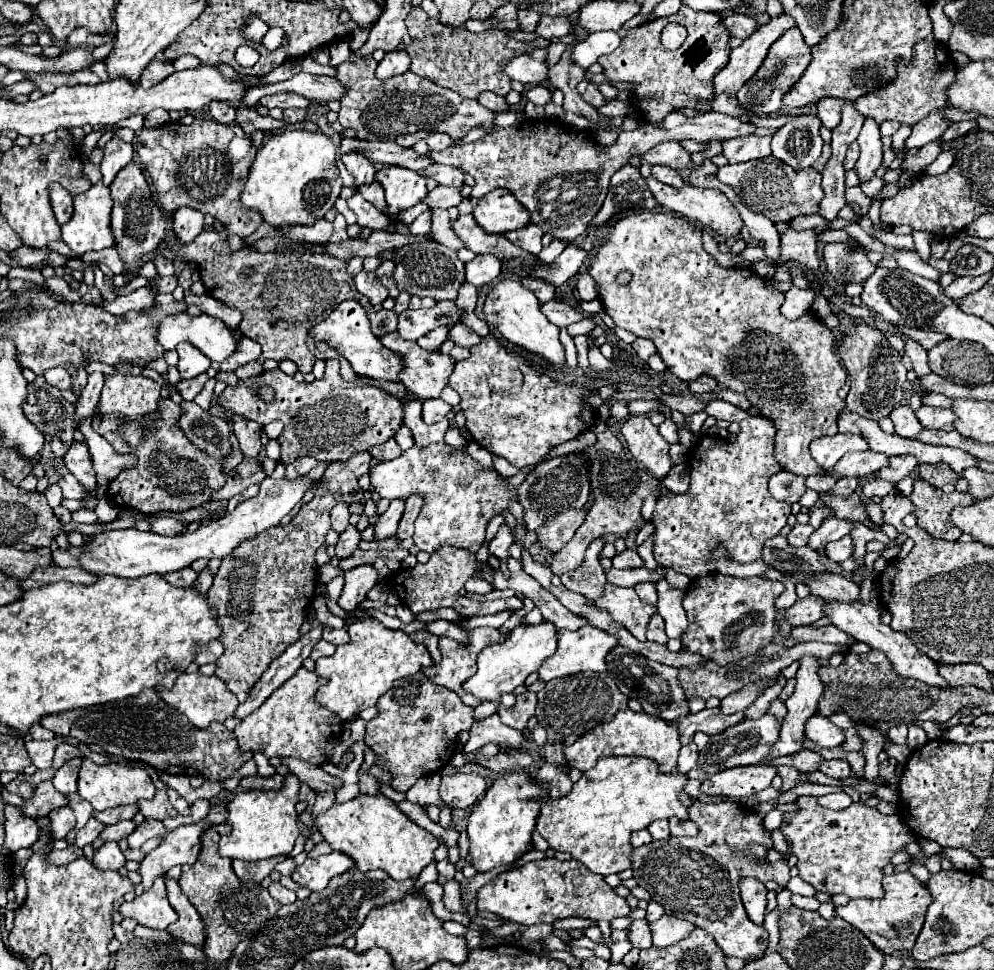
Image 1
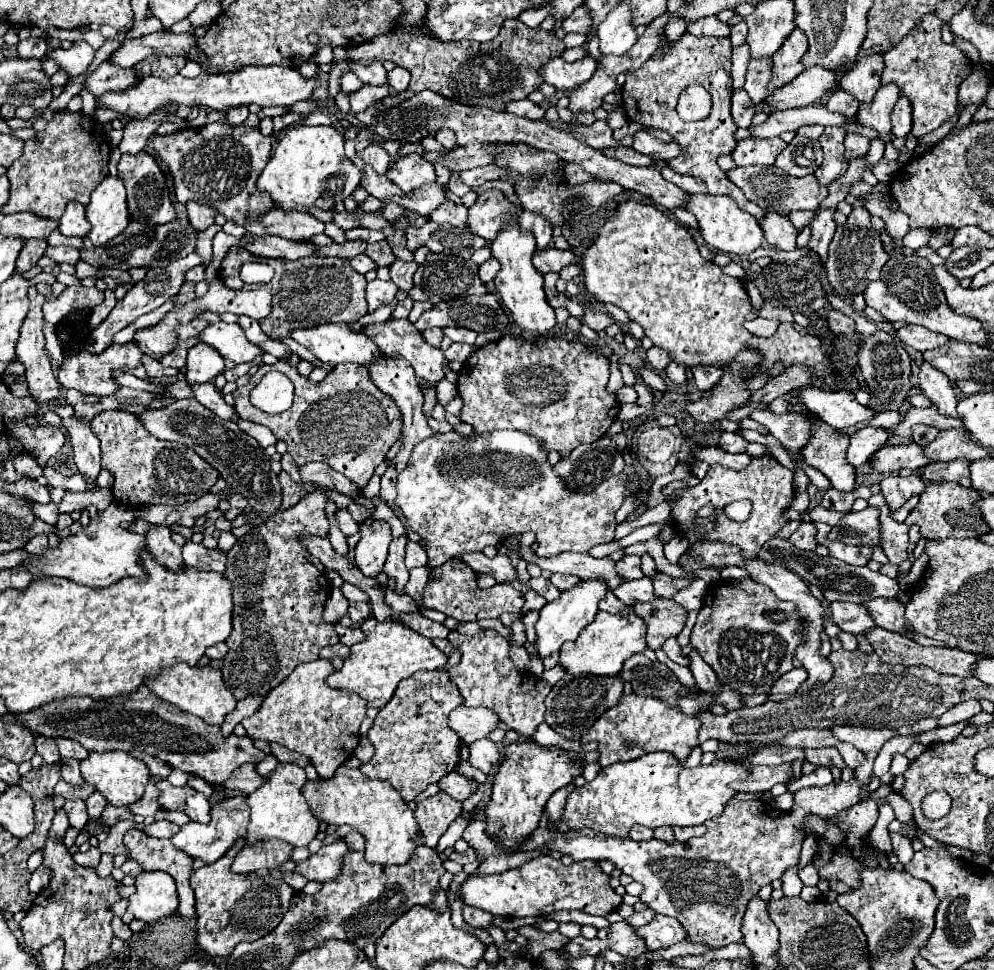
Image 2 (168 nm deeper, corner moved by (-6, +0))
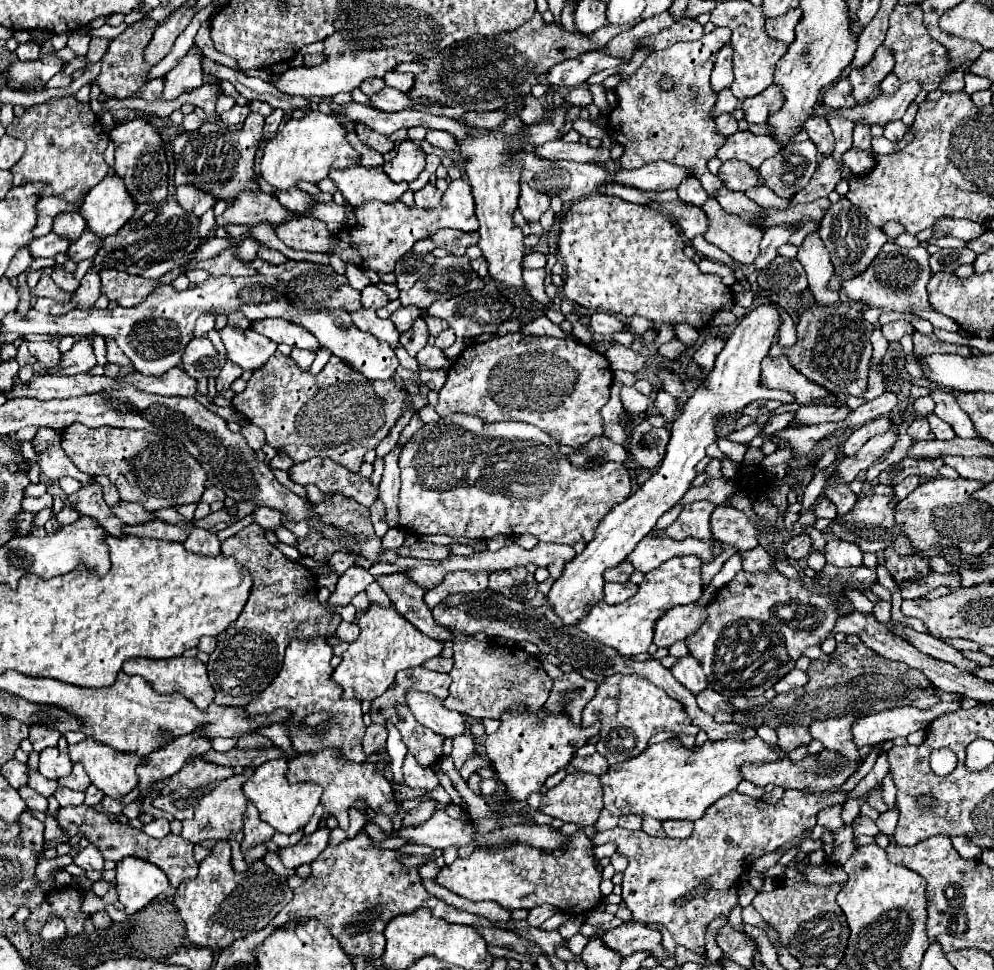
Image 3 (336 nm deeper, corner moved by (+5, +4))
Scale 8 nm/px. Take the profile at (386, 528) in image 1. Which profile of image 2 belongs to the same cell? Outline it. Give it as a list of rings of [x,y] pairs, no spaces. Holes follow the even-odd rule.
[[[374,520],[360,526],[360,542],[356,544],[356,566],[368,578],[376,578],[382,572],[382,566],[388,556],[388,546],[392,542],[390,524],[384,520]]]

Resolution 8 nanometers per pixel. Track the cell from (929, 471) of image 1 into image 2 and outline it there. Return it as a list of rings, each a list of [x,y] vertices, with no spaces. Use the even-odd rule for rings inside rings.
[[[958,458],[952,462],[934,462],[924,466],[922,470],[916,470],[926,482],[958,482],[962,476],[968,476],[968,460]]]

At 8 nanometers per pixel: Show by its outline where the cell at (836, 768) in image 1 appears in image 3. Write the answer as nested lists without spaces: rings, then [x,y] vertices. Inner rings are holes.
[[[779,726],[777,736],[779,736],[779,746],[783,752],[793,752],[799,746],[809,746],[813,740],[807,728],[803,726]]]

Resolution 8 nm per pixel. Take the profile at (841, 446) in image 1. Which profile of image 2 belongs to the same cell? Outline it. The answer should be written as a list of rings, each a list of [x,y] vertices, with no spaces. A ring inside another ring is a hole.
[[[864,428],[864,430],[856,432],[850,438],[850,448],[846,454],[848,462],[852,462],[852,466],[866,464],[868,458],[874,454],[874,450],[884,446],[888,436],[890,434],[884,428]]]

